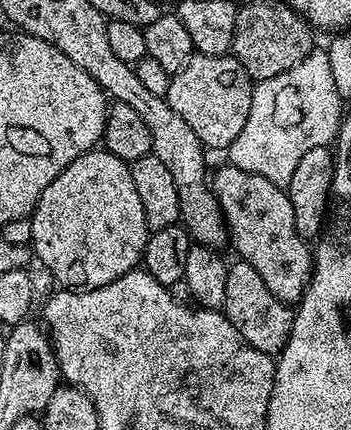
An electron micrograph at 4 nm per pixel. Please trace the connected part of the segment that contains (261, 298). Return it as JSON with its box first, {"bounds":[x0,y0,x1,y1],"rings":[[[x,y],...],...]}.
{"bounds":[223,261,295,357],"rings":[[[237,261],[230,266],[227,273],[227,297],[223,314],[252,347],[276,357],[287,345],[295,311],[290,304],[279,301],[279,297],[275,297],[271,289],[267,289],[267,284],[263,282],[263,277],[259,277],[257,270]]]}

